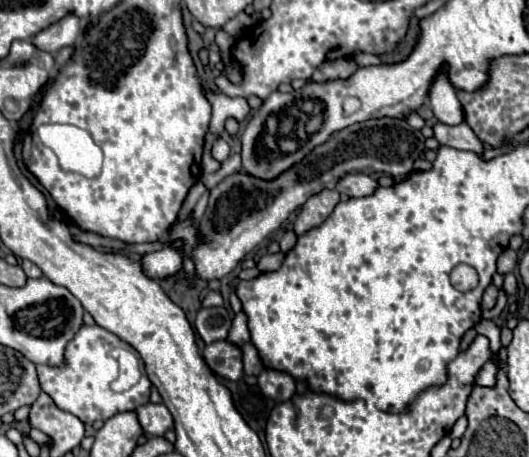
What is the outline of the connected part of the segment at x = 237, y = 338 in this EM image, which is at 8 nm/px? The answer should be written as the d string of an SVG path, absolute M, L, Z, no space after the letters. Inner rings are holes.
M239 312L239 314L235 314L235 318L233 318L233 324L231 324L231 328L229 328L227 340L229 340L231 344L241 346L241 344L245 342L243 338L247 338L247 342L249 342L249 328L247 328L247 316L245 316L243 312Z

